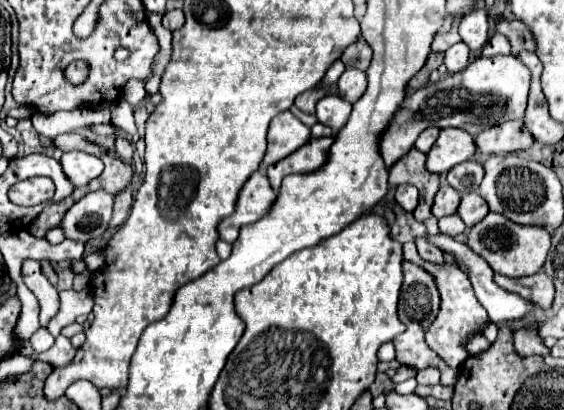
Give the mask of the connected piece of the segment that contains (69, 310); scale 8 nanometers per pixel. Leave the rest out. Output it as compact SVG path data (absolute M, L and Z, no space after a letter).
M62 290L60 292L60 312L50 320L48 324L48 332L52 336L58 336L60 330L68 324L72 324L80 314L90 314L92 312L92 294L90 290Z

